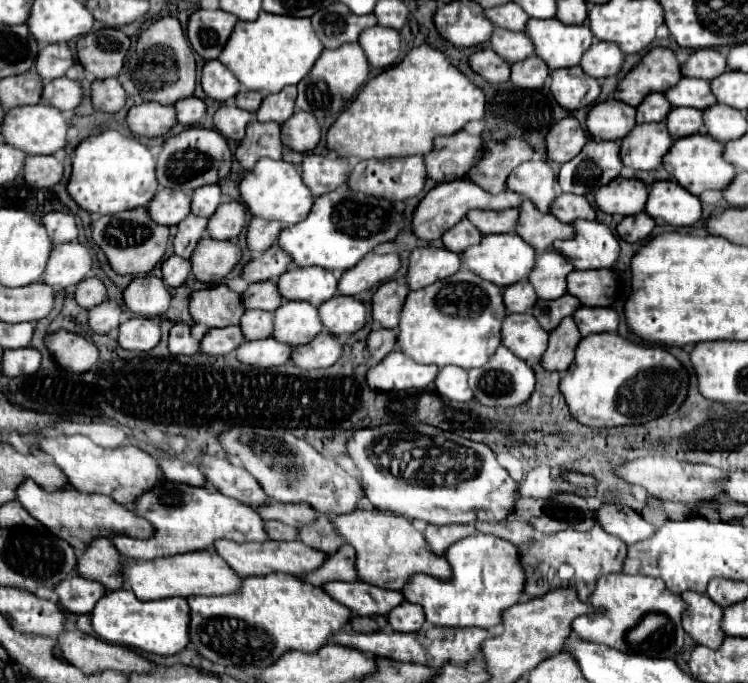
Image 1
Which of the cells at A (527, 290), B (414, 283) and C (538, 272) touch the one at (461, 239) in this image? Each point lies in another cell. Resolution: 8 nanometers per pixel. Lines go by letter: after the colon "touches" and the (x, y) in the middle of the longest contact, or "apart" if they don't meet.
A: apart
B: touches (450, 250)
C: apart

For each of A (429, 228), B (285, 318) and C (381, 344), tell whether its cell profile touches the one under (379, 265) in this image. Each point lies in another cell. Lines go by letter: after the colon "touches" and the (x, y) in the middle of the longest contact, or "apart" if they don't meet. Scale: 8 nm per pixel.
A: apart
B: apart
C: apart

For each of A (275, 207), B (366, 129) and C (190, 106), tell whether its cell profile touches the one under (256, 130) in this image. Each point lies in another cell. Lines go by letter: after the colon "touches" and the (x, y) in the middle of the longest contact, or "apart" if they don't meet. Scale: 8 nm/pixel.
A: touches (259, 159)
B: apart
C: apart

